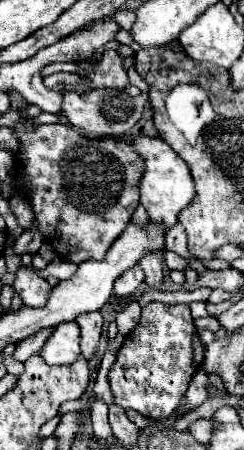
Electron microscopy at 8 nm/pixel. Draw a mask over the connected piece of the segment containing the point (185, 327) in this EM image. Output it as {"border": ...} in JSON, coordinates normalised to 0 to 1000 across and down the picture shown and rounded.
{"border":[[[607,673],[582,682],[574,718],[525,740],[484,780],[475,807],[443,829],[475,900],[549,909],[615,931],[680,931],[721,913],[738,882],[762,873],[779,842],[828,816],[836,767],[795,727],[770,678]]]}

